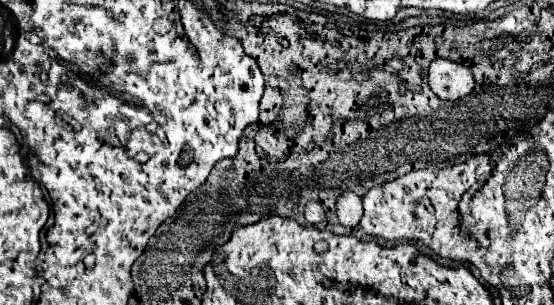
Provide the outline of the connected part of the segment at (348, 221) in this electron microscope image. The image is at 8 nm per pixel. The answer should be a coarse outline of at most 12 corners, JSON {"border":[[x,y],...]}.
{"border":[[345,192],[337,200],[337,216],[345,228],[361,220],[361,198]]}

